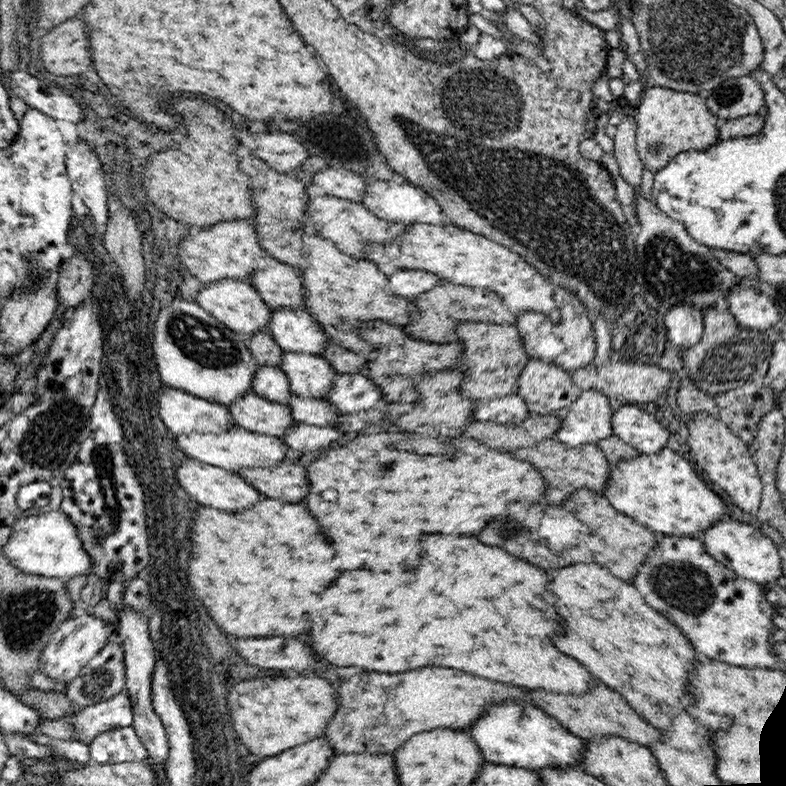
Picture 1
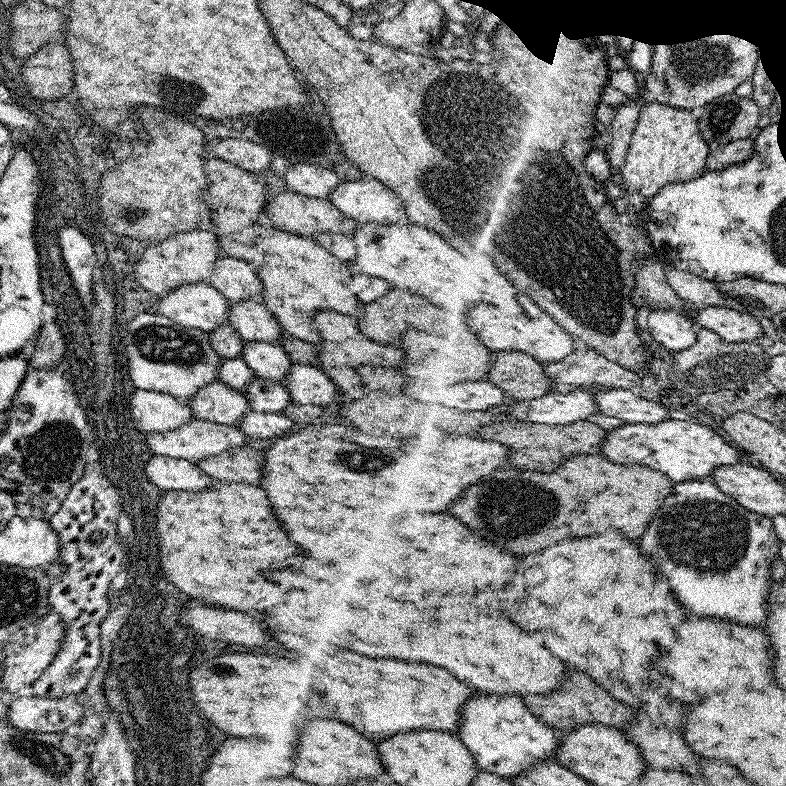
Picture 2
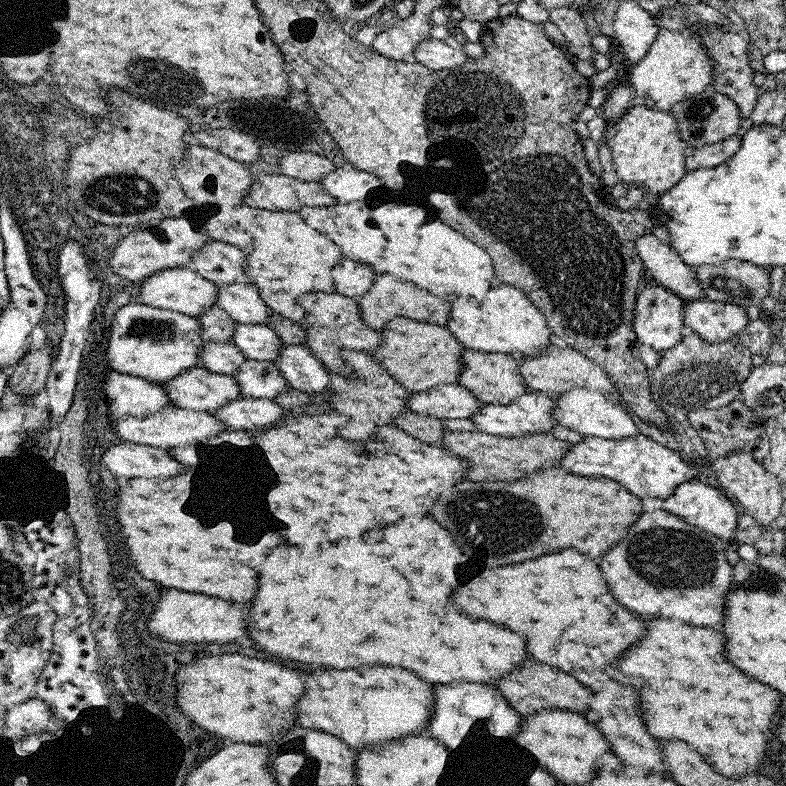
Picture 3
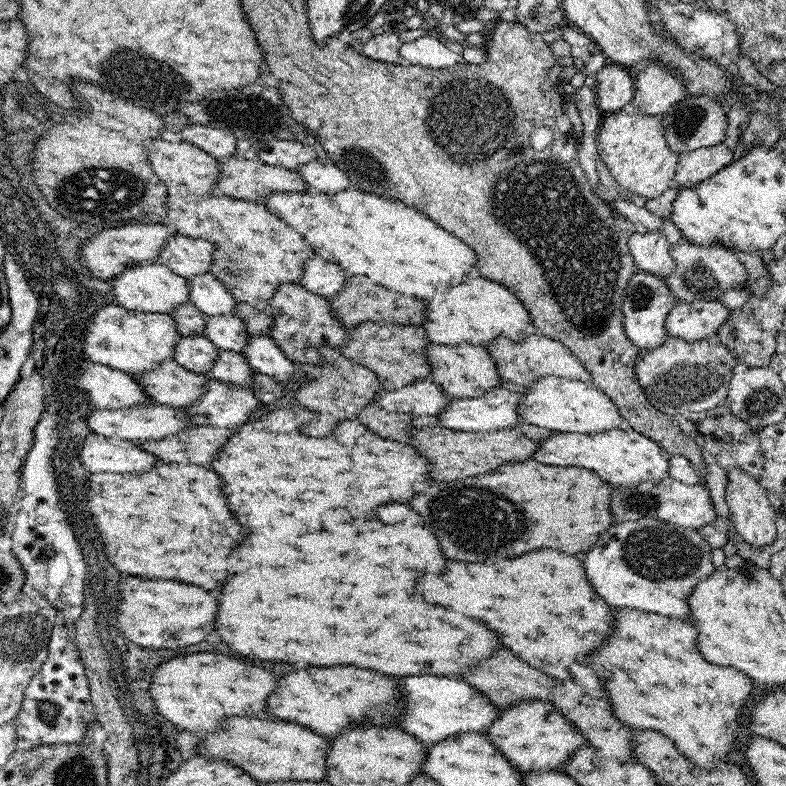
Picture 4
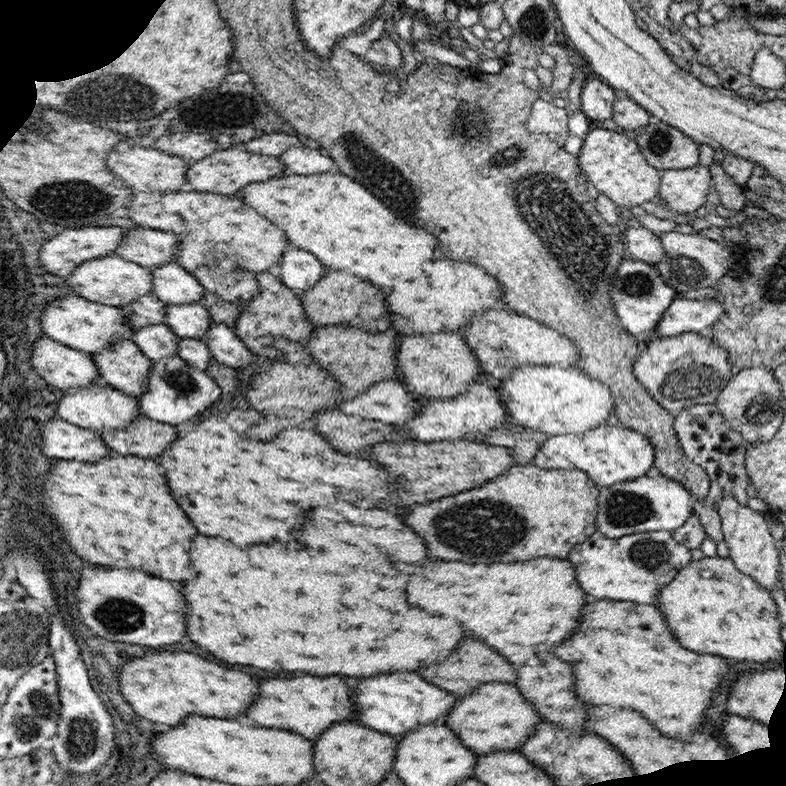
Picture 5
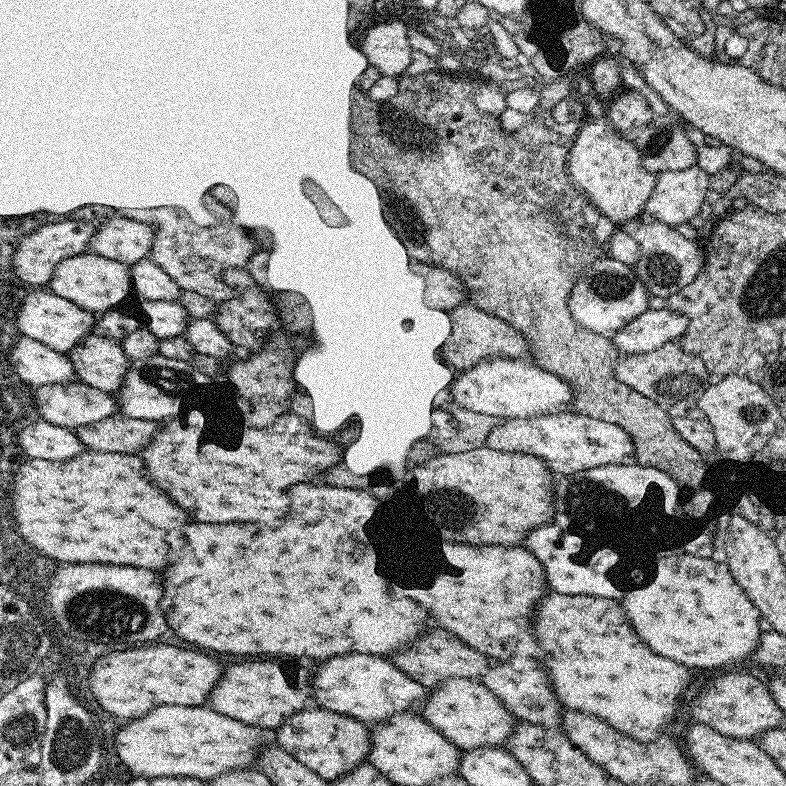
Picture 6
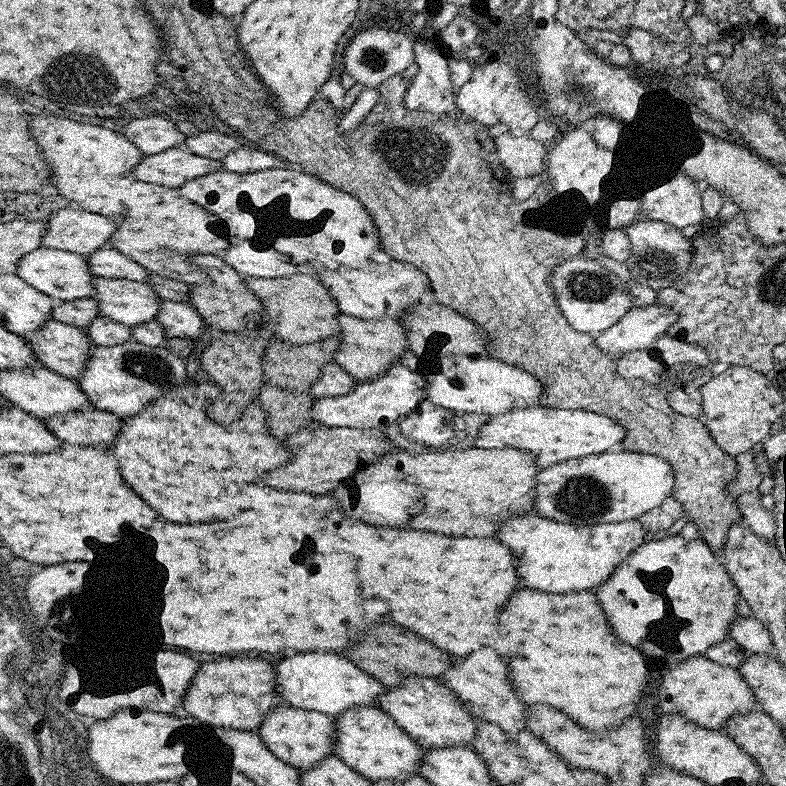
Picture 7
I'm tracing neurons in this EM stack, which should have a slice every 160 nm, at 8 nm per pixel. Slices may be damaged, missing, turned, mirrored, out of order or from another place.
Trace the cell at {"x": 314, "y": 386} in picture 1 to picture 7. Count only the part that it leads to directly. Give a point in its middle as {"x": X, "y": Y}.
{"x": 129, "y": 302}

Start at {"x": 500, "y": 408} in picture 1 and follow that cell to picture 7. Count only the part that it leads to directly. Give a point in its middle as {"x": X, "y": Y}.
{"x": 333, "y": 381}

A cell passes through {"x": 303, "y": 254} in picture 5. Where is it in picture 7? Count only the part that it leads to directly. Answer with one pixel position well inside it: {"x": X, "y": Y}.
{"x": 255, "y": 260}

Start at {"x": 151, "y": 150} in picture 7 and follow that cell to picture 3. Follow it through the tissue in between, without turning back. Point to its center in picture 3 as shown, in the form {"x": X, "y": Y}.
{"x": 245, "y": 149}

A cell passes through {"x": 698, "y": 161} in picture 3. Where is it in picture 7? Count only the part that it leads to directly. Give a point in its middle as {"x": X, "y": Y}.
{"x": 678, "y": 202}

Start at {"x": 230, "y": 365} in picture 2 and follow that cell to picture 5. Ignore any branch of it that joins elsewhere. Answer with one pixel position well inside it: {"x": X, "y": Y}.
{"x": 157, "y": 342}

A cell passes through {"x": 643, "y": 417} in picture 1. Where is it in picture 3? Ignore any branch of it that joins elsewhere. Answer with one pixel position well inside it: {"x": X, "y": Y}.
{"x": 586, "y": 410}

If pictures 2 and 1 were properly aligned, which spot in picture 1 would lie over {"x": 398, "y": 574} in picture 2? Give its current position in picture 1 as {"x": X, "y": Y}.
{"x": 398, "y": 589}

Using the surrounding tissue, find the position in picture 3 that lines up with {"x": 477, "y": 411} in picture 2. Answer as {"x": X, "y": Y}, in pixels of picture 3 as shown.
{"x": 478, "y": 422}

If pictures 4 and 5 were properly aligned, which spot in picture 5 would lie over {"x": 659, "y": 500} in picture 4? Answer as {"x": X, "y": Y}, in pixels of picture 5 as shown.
{"x": 661, "y": 505}

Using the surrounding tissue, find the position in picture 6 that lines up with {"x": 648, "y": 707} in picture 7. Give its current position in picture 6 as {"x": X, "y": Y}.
{"x": 651, "y": 707}

